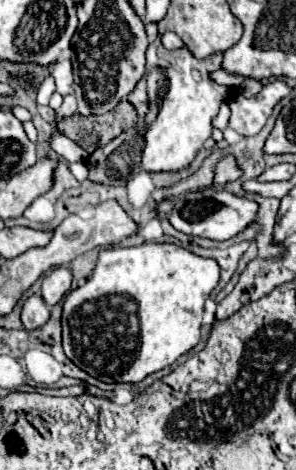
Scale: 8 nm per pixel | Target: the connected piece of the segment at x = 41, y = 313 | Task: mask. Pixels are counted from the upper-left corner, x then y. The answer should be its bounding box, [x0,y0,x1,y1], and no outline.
[22,294,50,330]

